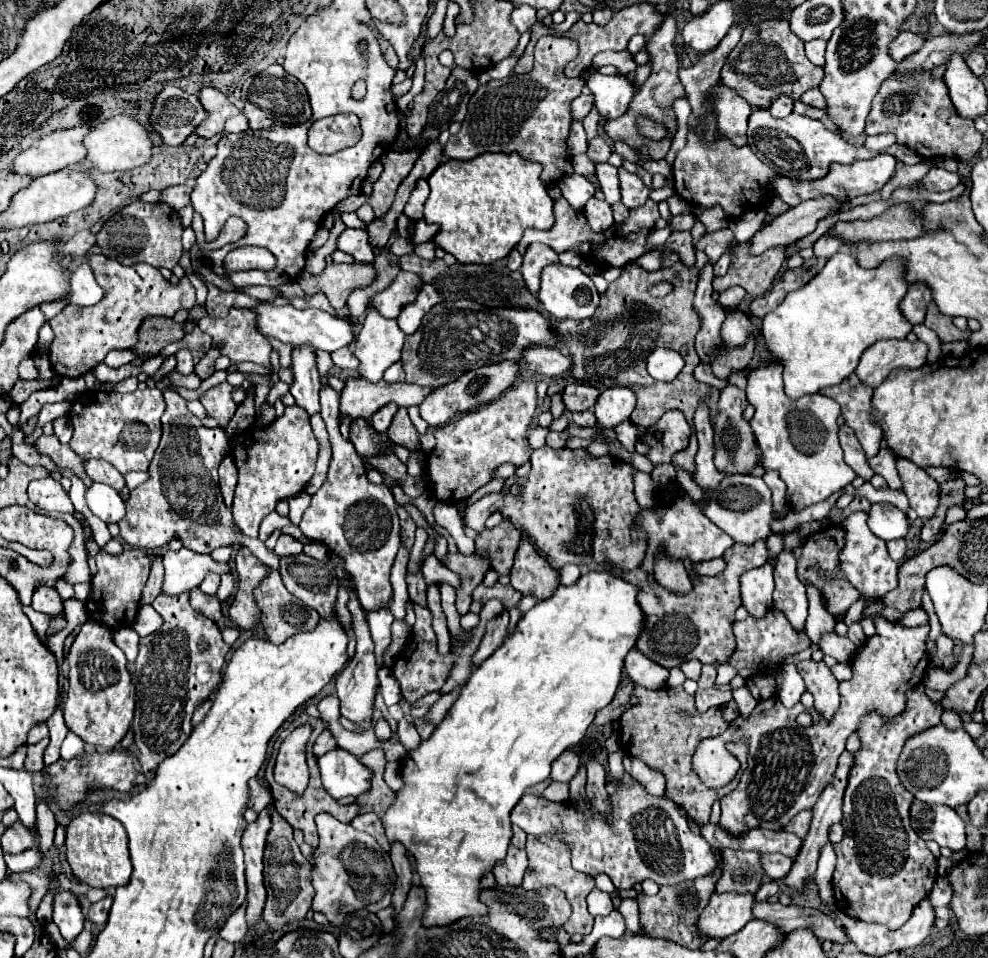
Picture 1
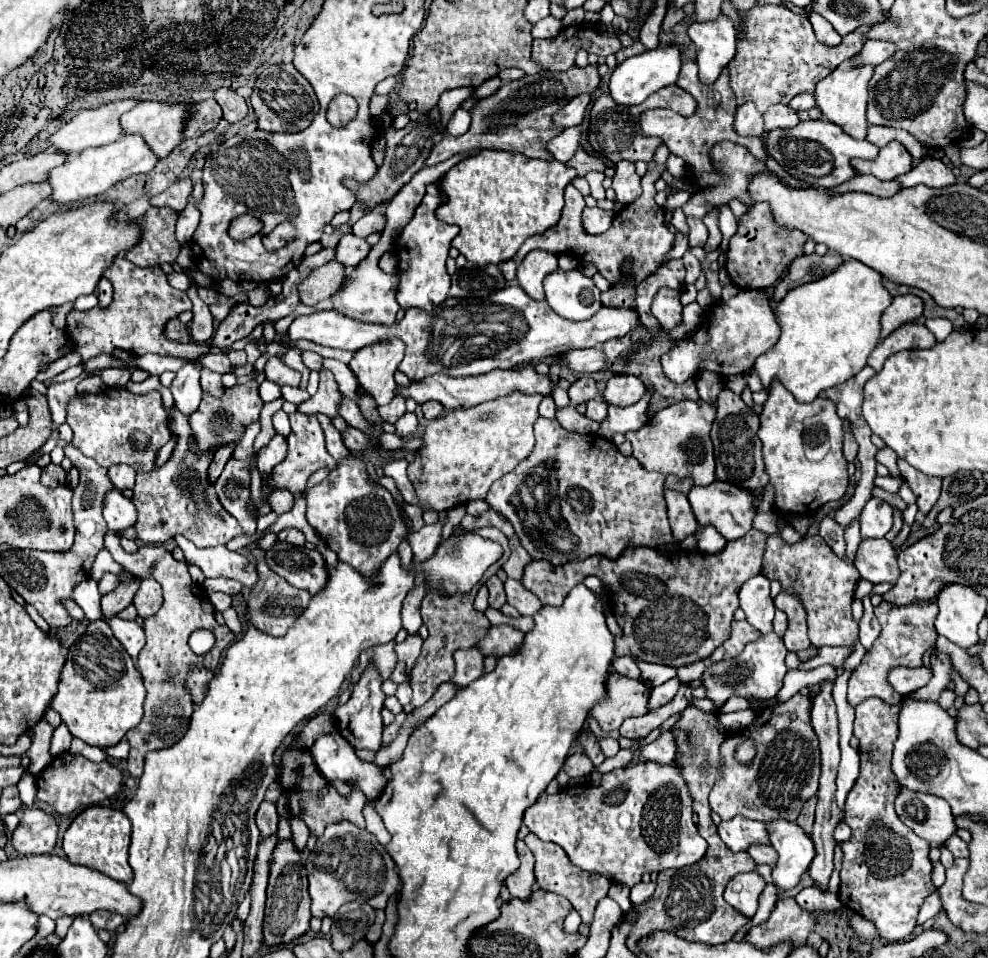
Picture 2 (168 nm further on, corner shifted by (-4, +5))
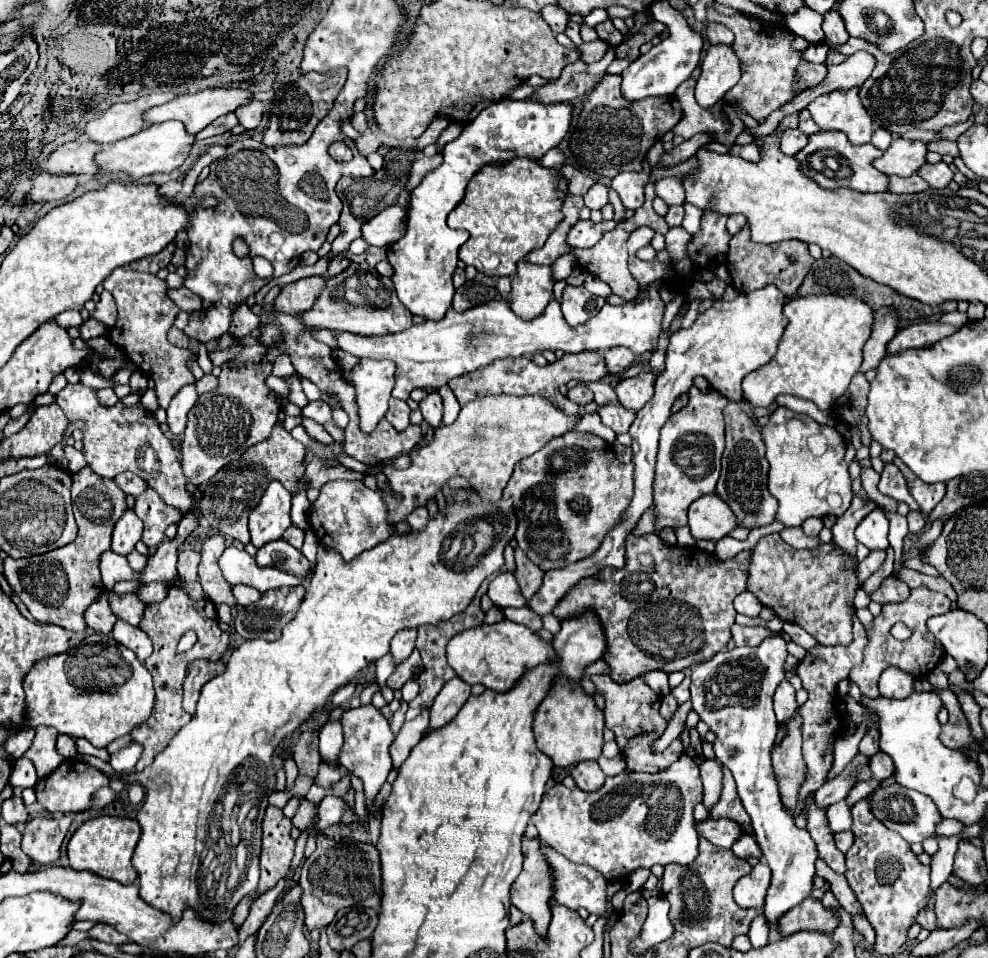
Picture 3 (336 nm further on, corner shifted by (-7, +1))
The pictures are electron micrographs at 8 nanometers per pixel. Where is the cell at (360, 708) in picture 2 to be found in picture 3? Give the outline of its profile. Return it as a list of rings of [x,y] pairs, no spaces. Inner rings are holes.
[[[371,703],[361,705],[357,709],[347,709],[341,717],[341,725],[343,725],[343,735],[345,735],[345,745],[341,751],[341,765],[349,773],[361,777],[363,789],[365,789],[365,799],[369,803],[369,799],[373,799],[379,793],[381,785],[385,783],[385,779],[391,771],[389,745],[393,743],[395,737],[389,729],[389,721]]]

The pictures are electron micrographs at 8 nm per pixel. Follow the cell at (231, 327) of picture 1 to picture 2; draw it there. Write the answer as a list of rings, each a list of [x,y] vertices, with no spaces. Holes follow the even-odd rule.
[[[270,357],[268,359],[268,363],[264,367],[264,373],[266,373],[266,379],[274,381],[280,387],[284,387],[284,385],[298,387],[300,385],[300,373],[290,369],[288,365],[284,365],[278,357]]]

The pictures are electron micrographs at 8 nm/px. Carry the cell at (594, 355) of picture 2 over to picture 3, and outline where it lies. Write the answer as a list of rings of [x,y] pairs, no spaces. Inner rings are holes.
[[[613,347],[605,353],[605,365],[609,367],[611,375],[623,373],[627,367],[631,367],[635,361],[635,355],[627,347]]]

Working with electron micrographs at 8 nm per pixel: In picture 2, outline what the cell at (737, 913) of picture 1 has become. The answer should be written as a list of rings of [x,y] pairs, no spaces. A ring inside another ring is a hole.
[[[756,871],[738,873],[730,879],[724,891],[724,899],[734,909],[742,911],[746,917],[752,917],[758,907],[758,897],[764,891],[764,887],[766,887],[766,881]]]

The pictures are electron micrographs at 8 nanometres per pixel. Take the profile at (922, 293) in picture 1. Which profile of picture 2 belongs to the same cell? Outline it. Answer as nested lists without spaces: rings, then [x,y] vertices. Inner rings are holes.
[[[900,295],[900,297],[894,297],[892,303],[890,303],[890,307],[882,313],[880,341],[886,339],[900,325],[910,323],[910,321],[916,321],[918,317],[922,317],[922,309],[924,309],[924,303],[916,295]]]

